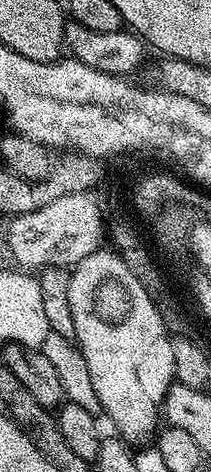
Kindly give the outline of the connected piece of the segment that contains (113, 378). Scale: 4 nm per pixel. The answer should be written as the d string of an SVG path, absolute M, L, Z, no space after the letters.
M100 248L70 271L68 298L75 325L74 341L87 364L104 415L127 442L156 431L166 392L175 380L172 337L149 292L120 253Z

